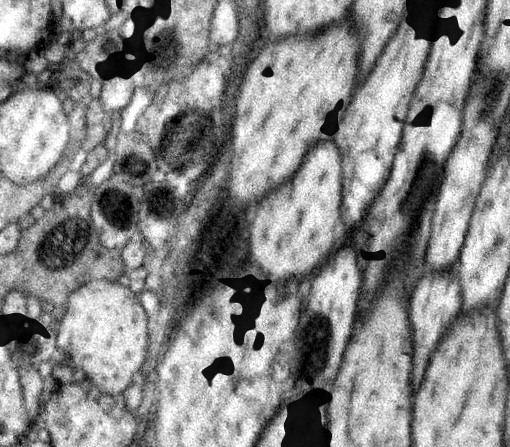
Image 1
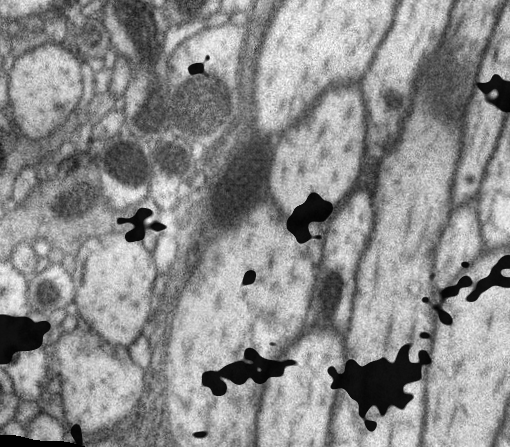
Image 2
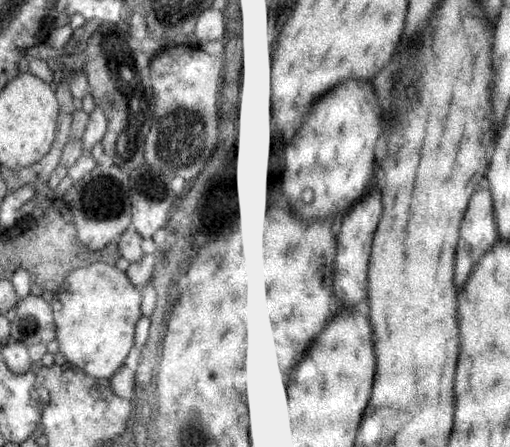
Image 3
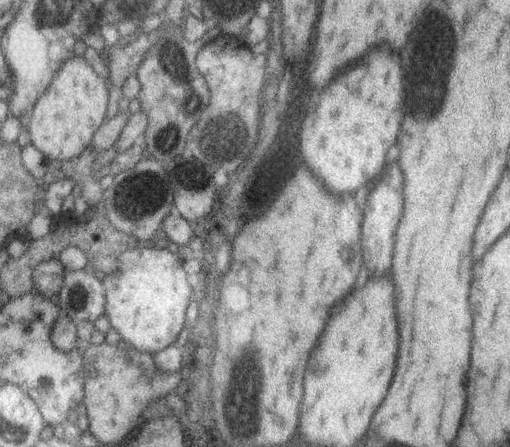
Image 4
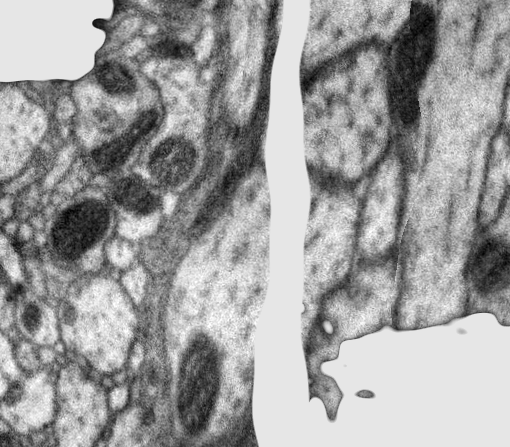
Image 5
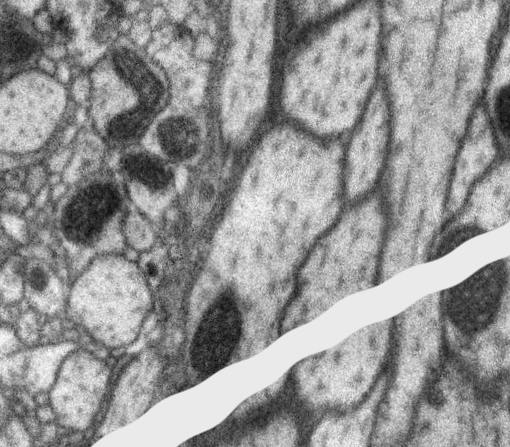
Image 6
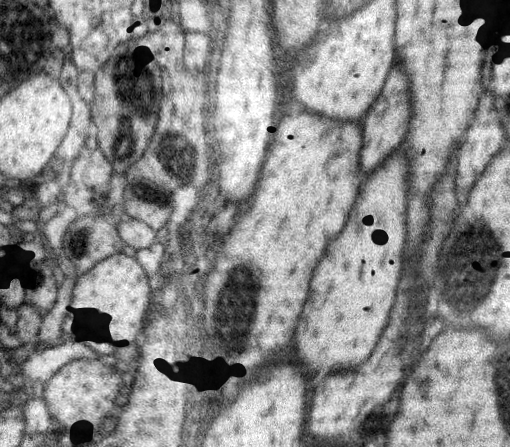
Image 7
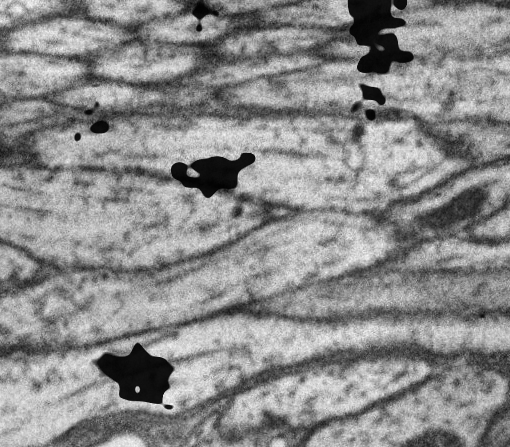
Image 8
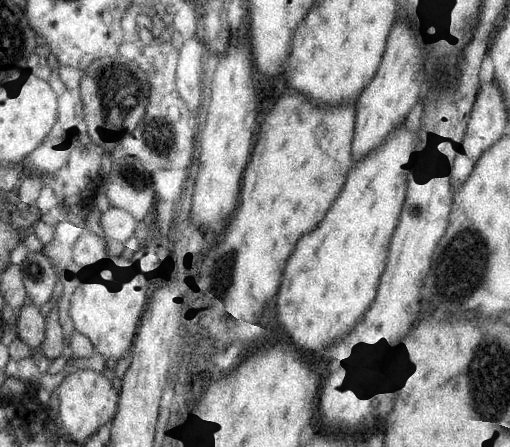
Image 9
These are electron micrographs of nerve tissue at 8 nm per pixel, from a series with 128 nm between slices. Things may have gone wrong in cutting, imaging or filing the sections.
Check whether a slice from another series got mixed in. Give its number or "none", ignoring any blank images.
8

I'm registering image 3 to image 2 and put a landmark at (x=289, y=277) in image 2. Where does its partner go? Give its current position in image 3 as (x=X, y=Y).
(x=297, y=300)

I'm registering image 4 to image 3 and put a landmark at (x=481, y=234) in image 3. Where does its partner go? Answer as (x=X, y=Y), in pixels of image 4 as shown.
(x=495, y=237)

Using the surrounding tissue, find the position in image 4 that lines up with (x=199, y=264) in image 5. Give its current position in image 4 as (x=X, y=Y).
(x=254, y=240)

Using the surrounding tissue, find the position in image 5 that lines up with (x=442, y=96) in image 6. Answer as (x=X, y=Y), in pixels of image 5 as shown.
(x=465, y=94)

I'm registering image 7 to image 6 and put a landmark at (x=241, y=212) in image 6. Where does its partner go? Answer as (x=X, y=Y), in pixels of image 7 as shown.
(x=249, y=219)

